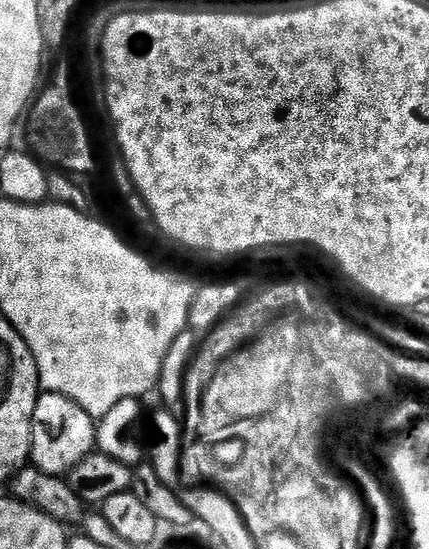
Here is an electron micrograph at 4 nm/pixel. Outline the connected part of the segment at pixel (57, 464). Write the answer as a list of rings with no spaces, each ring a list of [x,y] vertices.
[[[41,392],[34,407],[31,464],[37,469],[67,475],[77,463],[96,449],[97,422],[78,403],[60,393]]]

